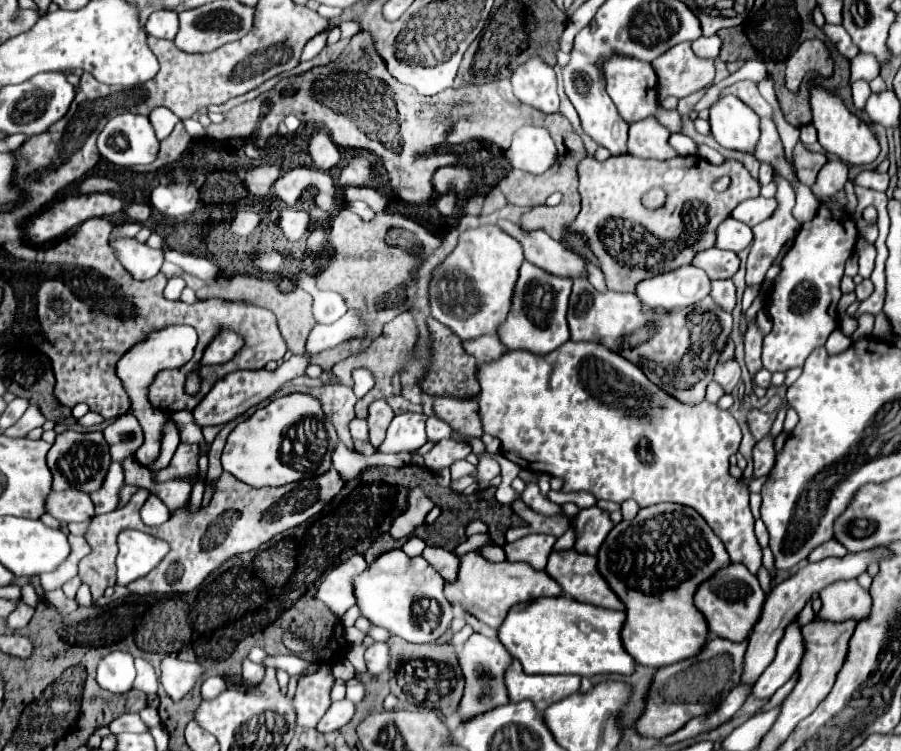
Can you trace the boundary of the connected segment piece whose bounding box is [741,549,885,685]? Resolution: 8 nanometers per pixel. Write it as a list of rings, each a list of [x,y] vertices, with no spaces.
[[[875,549],[875,551],[861,551],[861,553],[847,553],[845,557],[827,557],[823,561],[817,563],[809,563],[805,567],[801,567],[795,575],[791,575],[789,579],[781,581],[765,599],[761,615],[753,627],[753,633],[749,635],[749,647],[745,653],[745,665],[743,665],[743,675],[741,675],[741,683],[749,683],[753,685],[759,677],[759,673],[765,671],[765,665],[769,665],[769,661],[773,661],[775,657],[775,649],[777,643],[781,641],[781,633],[785,631],[785,625],[789,625],[789,621],[793,621],[793,617],[805,607],[805,603],[811,599],[813,593],[819,593],[825,585],[831,585],[831,581],[841,581],[841,579],[849,579],[849,577],[857,577],[859,573],[867,571],[867,565],[871,561],[879,563],[881,557],[885,557],[885,549]]]

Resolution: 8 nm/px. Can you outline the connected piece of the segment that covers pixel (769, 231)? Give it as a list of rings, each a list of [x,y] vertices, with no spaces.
[[[773,171],[773,181],[777,183],[777,193],[775,193],[775,199],[777,199],[777,209],[775,213],[765,219],[763,223],[759,223],[755,229],[753,229],[753,243],[751,243],[751,251],[749,251],[749,257],[747,257],[747,285],[759,285],[763,283],[763,277],[767,273],[767,269],[771,267],[773,259],[779,255],[781,247],[795,237],[797,229],[799,229],[799,223],[795,221],[795,217],[791,215],[793,211],[793,205],[795,205],[795,193],[789,185],[789,181],[785,177],[781,177],[777,171]]]

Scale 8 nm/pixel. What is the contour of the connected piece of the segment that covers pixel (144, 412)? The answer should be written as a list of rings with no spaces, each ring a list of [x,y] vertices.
[[[167,325],[163,329],[155,329],[149,331],[141,341],[137,341],[131,349],[127,349],[121,359],[117,361],[117,377],[121,379],[129,399],[131,399],[131,409],[129,413],[133,413],[137,417],[137,421],[143,427],[145,433],[145,443],[137,449],[135,459],[149,467],[161,451],[161,425],[165,423],[165,413],[155,409],[149,403],[149,385],[153,383],[153,379],[157,377],[157,373],[161,369],[169,369],[169,367],[179,367],[185,365],[185,361],[189,361],[189,357],[193,357],[193,349],[197,345],[197,333],[193,327],[187,325]]]

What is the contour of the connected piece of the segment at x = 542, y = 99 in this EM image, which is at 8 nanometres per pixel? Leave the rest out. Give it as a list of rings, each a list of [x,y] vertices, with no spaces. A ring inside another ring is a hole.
[[[539,57],[529,59],[529,63],[517,67],[511,77],[515,97],[541,111],[541,113],[557,113],[559,111],[559,95],[557,95],[557,79],[555,71],[545,65]]]

